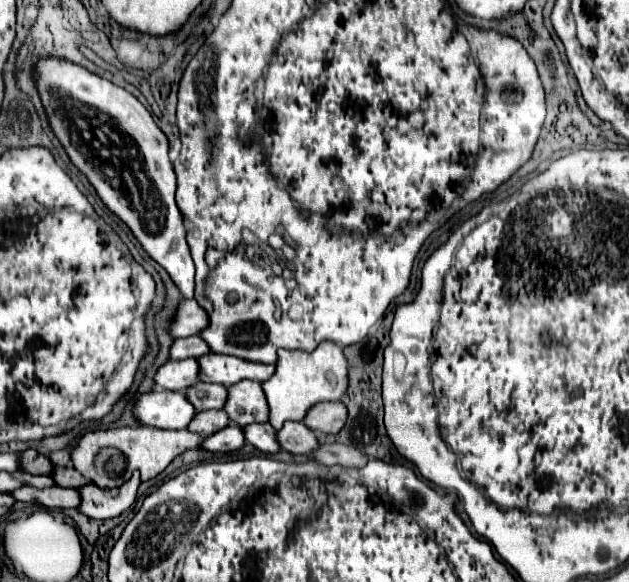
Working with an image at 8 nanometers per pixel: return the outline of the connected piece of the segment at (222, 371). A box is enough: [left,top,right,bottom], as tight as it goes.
[199,353,275,387]

